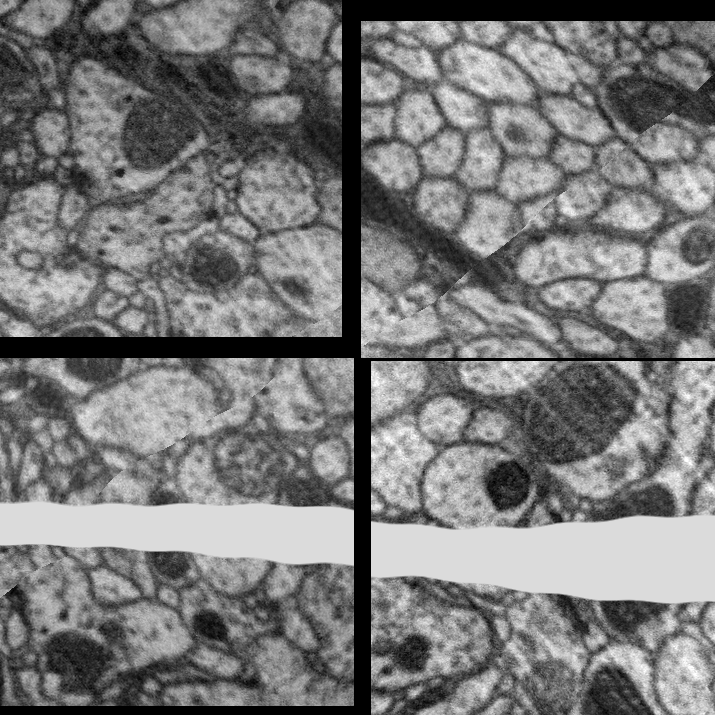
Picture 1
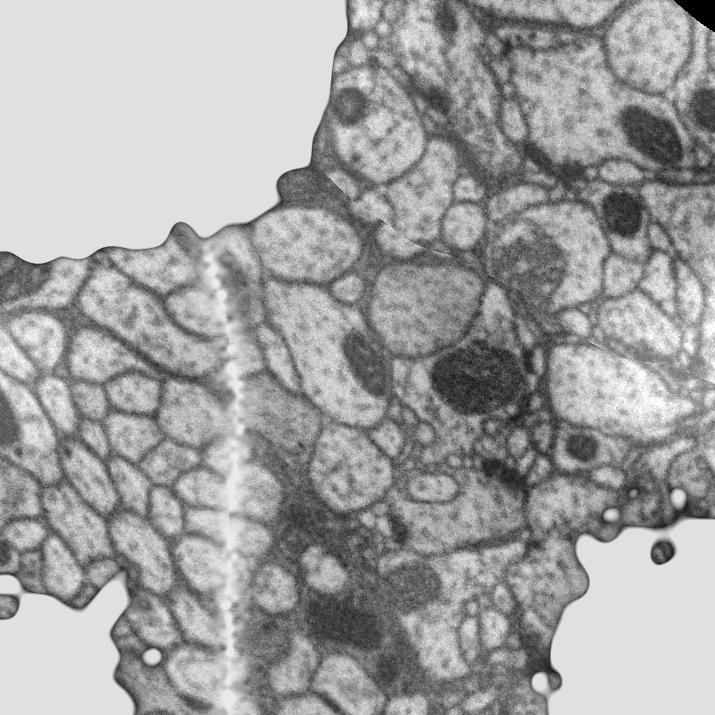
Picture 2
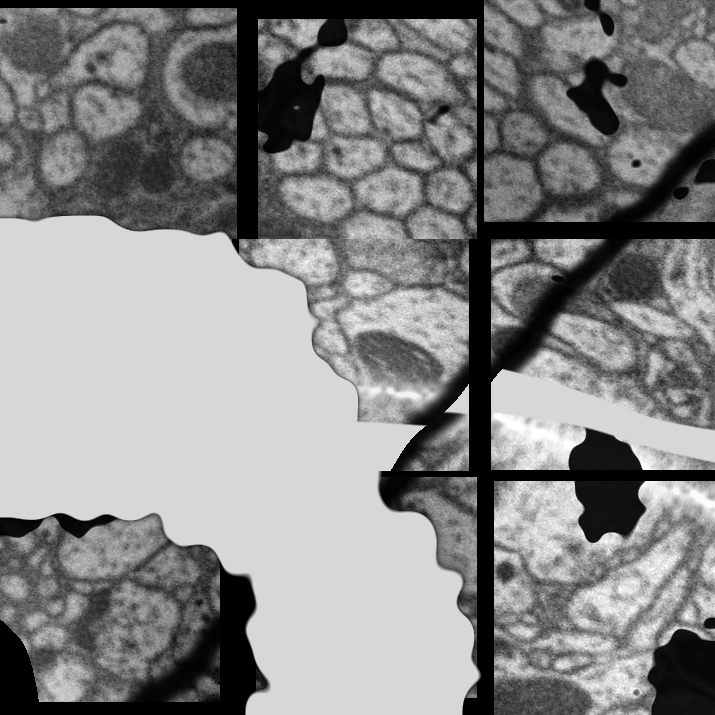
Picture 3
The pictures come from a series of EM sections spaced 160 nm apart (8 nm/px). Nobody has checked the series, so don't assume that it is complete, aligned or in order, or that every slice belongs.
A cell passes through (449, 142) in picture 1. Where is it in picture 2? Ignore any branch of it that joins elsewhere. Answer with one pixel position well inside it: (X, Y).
(200, 487)

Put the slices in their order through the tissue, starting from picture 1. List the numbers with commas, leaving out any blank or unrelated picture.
1, 2, 3

